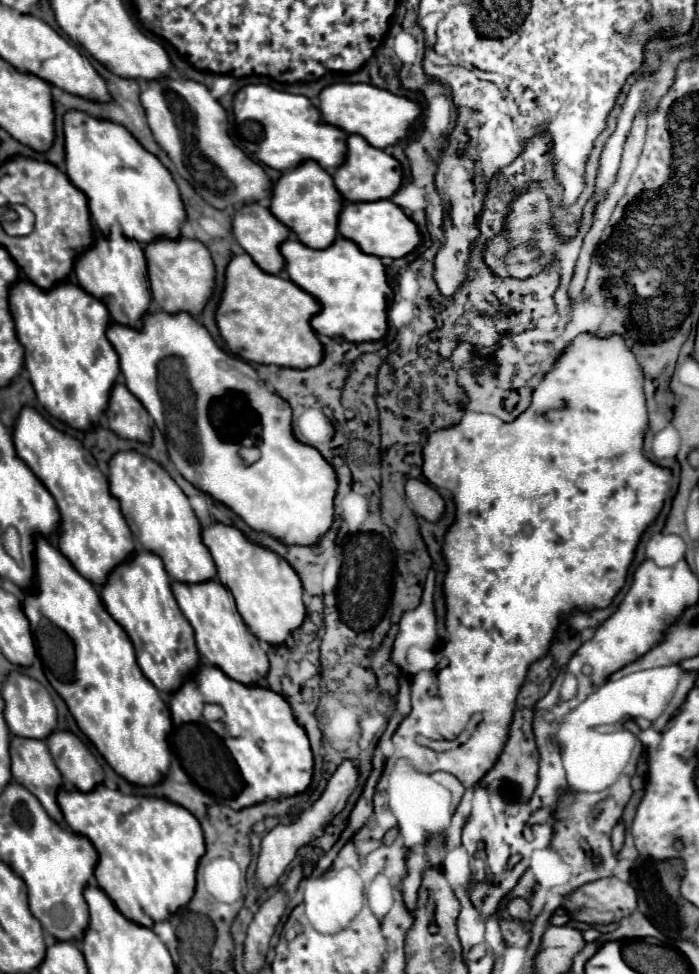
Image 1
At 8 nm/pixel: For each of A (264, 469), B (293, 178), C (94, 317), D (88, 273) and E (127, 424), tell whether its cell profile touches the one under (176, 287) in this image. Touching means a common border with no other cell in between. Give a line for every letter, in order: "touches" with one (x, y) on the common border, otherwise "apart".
A: touches (173, 313)
B: apart
C: apart
D: touches (147, 275)
E: apart

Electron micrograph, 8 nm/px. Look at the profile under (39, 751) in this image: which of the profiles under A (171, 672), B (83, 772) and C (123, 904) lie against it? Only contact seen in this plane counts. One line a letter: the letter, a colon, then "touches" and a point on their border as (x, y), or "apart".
A: apart
B: touches (54, 763)
C: touches (58, 803)

